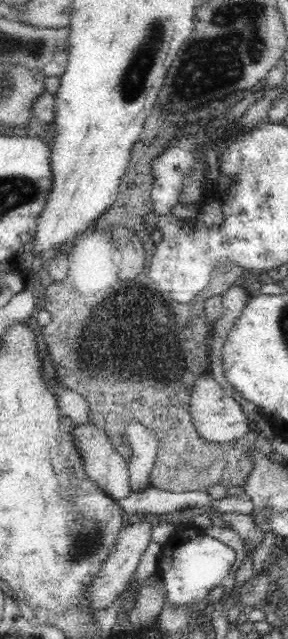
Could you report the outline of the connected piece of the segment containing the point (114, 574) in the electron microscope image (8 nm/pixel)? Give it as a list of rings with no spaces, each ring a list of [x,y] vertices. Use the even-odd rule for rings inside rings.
[[[140,518],[136,521],[133,520],[119,532],[114,549],[110,552],[101,572],[94,580],[93,586],[89,589],[89,598],[93,603],[92,607],[95,608],[95,613],[97,611],[102,612],[114,604],[120,592],[122,592],[126,583],[128,583],[128,580],[134,576],[142,554],[148,549],[149,543],[151,542],[152,527],[152,523]]]

